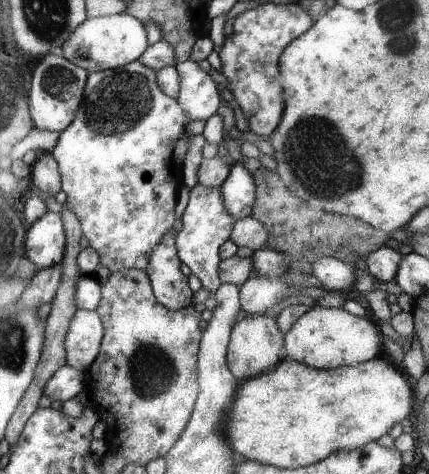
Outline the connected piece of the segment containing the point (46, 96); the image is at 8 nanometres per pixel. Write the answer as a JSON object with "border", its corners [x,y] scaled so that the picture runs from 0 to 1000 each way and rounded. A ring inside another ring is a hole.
{"border":[[[112,112],[79,146],[79,162],[70,175],[70,209],[75,251],[93,276],[126,276],[140,283],[177,251],[177,230],[193,209],[210,150],[163,133],[149,118]]]}

